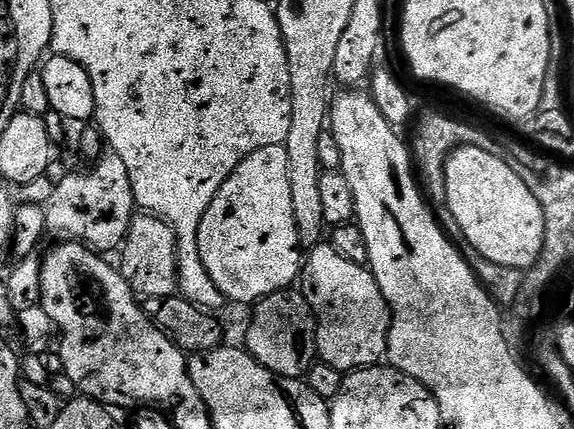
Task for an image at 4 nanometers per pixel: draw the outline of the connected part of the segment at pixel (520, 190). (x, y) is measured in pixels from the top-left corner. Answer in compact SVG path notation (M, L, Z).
M473 145L455 149L444 162L444 176L446 198L450 206L450 214L457 219L458 226L462 226L462 234L490 262L507 268L532 270L545 255L544 248L544 215L542 206L538 206L538 198L530 194L530 186L514 174L511 163L505 158L488 154L484 149L476 149Z

